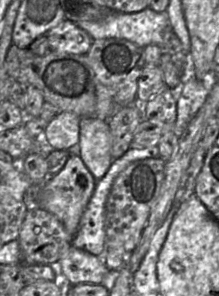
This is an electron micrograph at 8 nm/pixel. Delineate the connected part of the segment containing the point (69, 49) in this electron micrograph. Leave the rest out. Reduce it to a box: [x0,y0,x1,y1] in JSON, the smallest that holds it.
[45,20,94,55]

